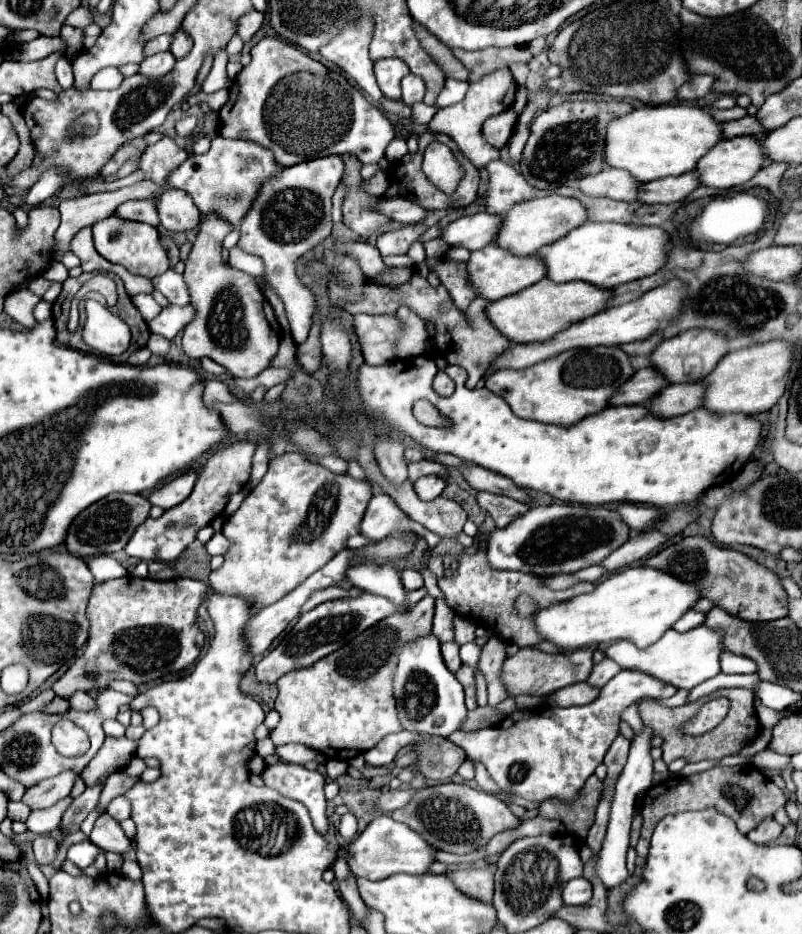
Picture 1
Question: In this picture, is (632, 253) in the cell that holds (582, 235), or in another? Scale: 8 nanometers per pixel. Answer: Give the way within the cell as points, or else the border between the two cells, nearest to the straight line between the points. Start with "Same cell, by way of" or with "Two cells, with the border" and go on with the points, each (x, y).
Same cell, by way of (607, 247)

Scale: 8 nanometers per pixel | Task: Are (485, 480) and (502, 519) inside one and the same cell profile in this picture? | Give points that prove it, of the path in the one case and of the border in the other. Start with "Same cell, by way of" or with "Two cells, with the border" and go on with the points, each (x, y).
Two cells, with the border (477, 491), (497, 493), (498, 495), (508, 496), (509, 498), (519, 500), (519, 502), (526, 502), (530, 504)

